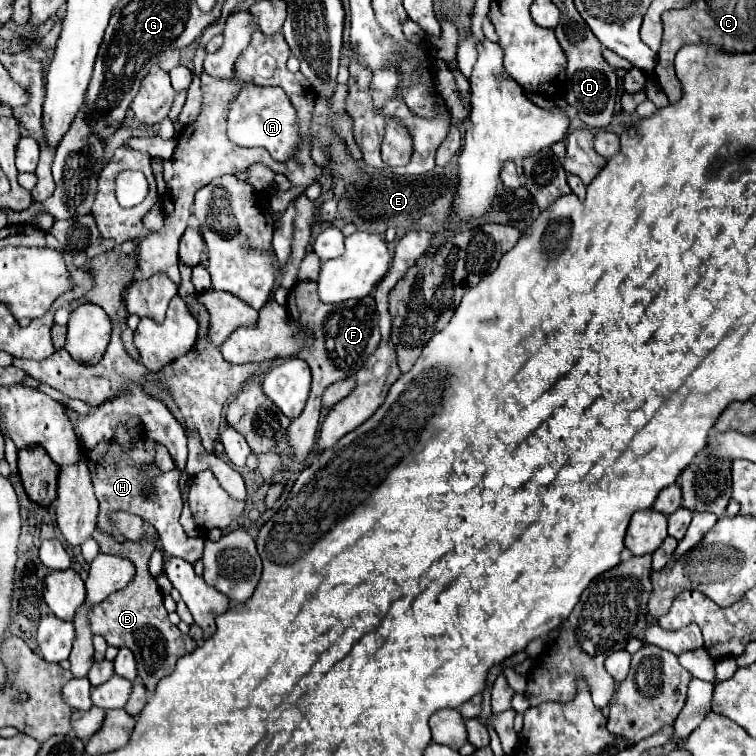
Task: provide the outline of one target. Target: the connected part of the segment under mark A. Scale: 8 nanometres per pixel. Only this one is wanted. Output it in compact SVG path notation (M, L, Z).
M243 84L229 102L229 114L227 114L227 138L235 142L237 146L261 146L269 150L271 156L277 160L287 160L293 156L301 136L297 132L297 116L295 108L291 106L287 94L281 88L275 86L255 86L255 84Z

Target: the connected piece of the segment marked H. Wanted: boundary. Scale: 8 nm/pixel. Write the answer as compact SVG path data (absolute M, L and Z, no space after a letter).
M145 438L145 442L141 440L129 452L121 452L121 448L113 442L101 442L101 444L97 444L97 448L93 452L83 450L81 460L87 464L89 462L97 464L97 476L93 476L95 496L101 504L101 512L97 518L97 530L113 536L113 524L109 524L109 512L129 512L129 514L141 516L143 520L153 524L155 530L159 532L159 542L167 556L173 556L173 558L179 556L179 558L195 564L197 560L201 560L205 540L201 536L189 538L179 524L179 514L183 510L183 498L181 498L181 490L179 490L179 472L177 474L161 474L155 482L149 482L139 472L139 466L153 464L153 458L155 458L153 446L155 446L155 442Z

